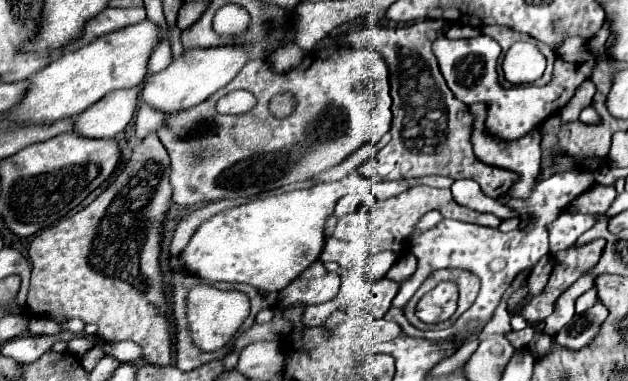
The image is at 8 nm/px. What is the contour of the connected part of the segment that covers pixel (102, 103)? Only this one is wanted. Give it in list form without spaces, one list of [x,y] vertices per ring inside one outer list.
[[[138,88],[114,90],[76,116],[74,134],[84,138],[114,138],[130,124],[136,104]]]

